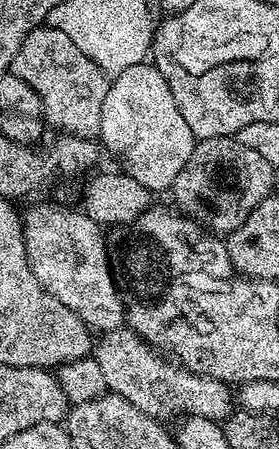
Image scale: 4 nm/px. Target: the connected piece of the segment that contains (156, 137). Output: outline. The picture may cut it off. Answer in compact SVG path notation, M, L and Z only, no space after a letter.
M152 63L127 67L127 71L110 80L107 99L103 99L99 141L121 160L120 168L135 179L135 183L143 183L143 187L154 194L172 190L175 175L179 175L187 159L191 159L195 144L187 119L183 119L179 107L175 107L171 87L167 87L167 81Z

